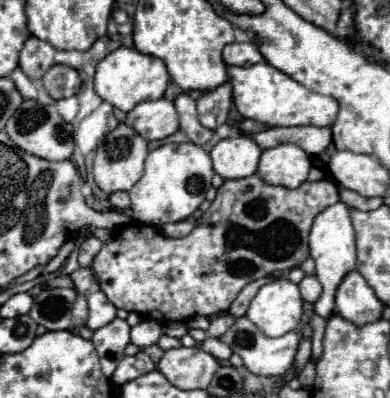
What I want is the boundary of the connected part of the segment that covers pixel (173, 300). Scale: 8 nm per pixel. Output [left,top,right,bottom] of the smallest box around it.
[91,174,339,324]

